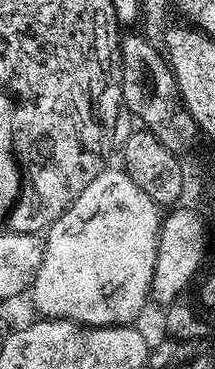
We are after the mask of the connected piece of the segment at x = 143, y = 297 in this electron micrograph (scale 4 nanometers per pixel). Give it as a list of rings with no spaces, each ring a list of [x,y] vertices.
[[[105,169],[93,181],[93,185],[89,185],[89,189],[85,189],[85,193],[81,193],[81,197],[77,197],[77,201],[73,201],[73,205],[61,216],[56,223],[52,223],[45,232],[45,257],[41,261],[41,269],[35,278],[33,288],[33,298],[35,300],[35,309],[40,316],[48,319],[70,319],[72,323],[81,323],[89,327],[106,327],[108,325],[127,325],[132,322],[127,316],[127,305],[142,305],[149,302],[151,294],[151,282],[153,281],[153,269],[157,261],[157,245],[159,244],[159,224],[161,222],[161,208],[158,203],[154,203],[149,197],[149,193],[144,193],[142,189],[137,189],[137,185],[130,177],[127,176],[126,170],[111,171]]]

